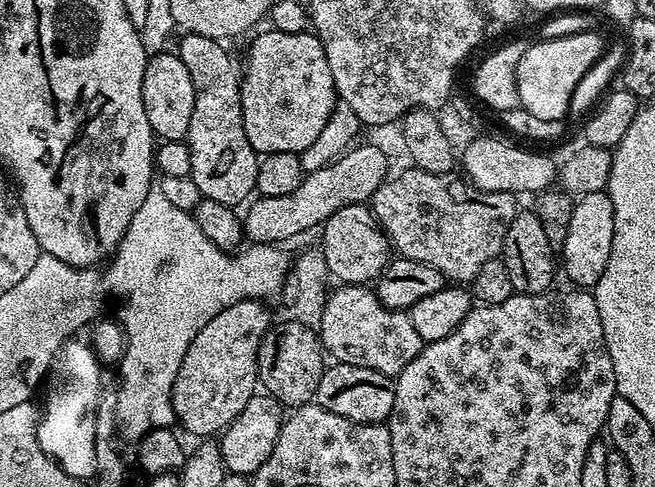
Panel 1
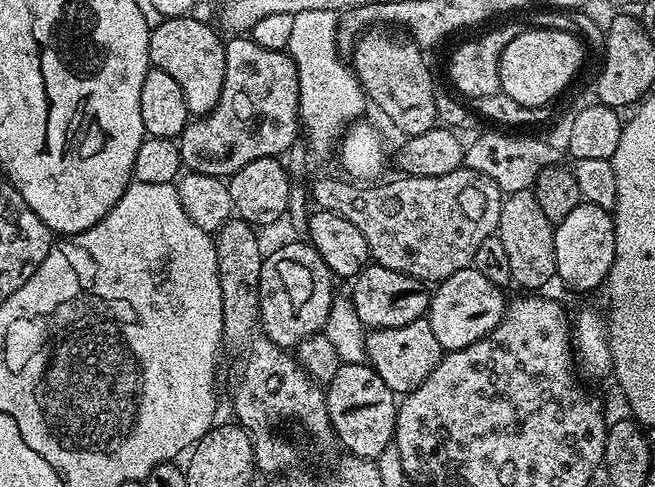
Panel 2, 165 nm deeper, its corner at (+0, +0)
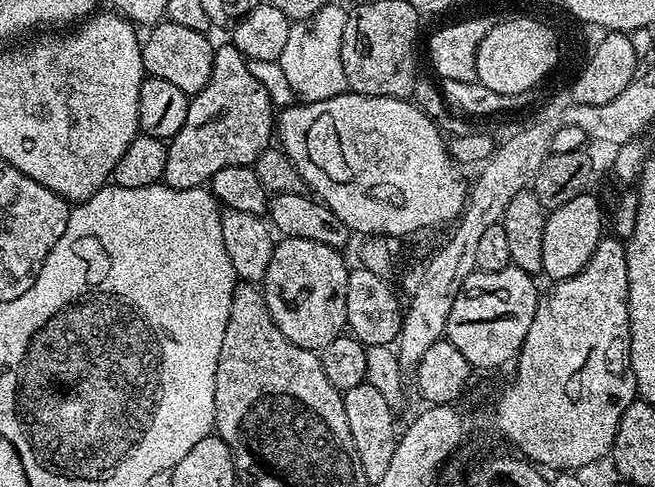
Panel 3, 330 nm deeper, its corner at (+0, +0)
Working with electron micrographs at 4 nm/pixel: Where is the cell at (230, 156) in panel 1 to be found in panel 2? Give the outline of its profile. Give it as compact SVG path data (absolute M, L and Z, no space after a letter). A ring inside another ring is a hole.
M195 15L179 16L164 20L156 28L148 33L148 63L152 68L162 70L178 82L182 89L182 98L186 98L186 106L193 117L199 118L212 113L220 95L222 94L222 82L226 78L226 54L224 53L225 41L208 24L196 20Z

